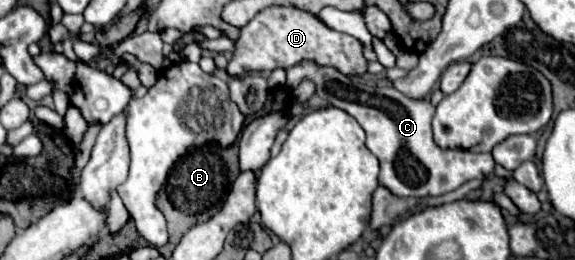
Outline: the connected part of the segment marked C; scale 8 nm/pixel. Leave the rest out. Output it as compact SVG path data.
M309 60L287 70L289 88L297 88L301 80L313 80L317 86L317 96L335 108L345 110L359 122L367 134L367 148L381 162L379 184L387 186L397 196L441 196L457 190L467 180L489 176L495 168L491 154L475 154L471 150L441 150L433 142L431 120L435 108L427 100L411 100L393 86L377 88L357 80L353 82L349 76L337 72L335 68L319 68Z

